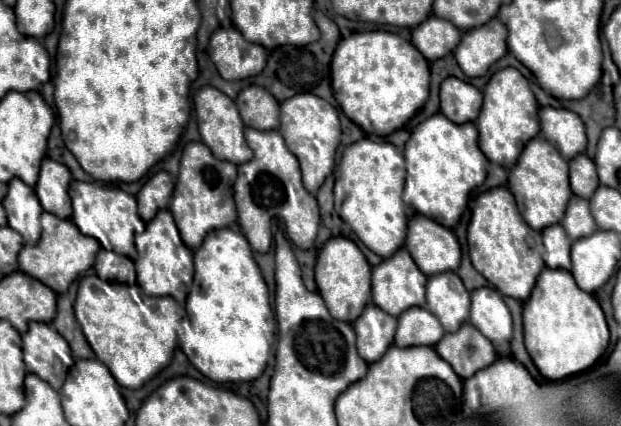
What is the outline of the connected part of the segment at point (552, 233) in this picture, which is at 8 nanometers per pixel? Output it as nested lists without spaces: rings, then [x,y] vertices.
[[[553,224],[549,228],[541,230],[543,236],[543,260],[549,268],[563,268],[571,270],[571,260],[569,260],[569,248],[571,240],[565,236],[565,230],[561,224]]]

